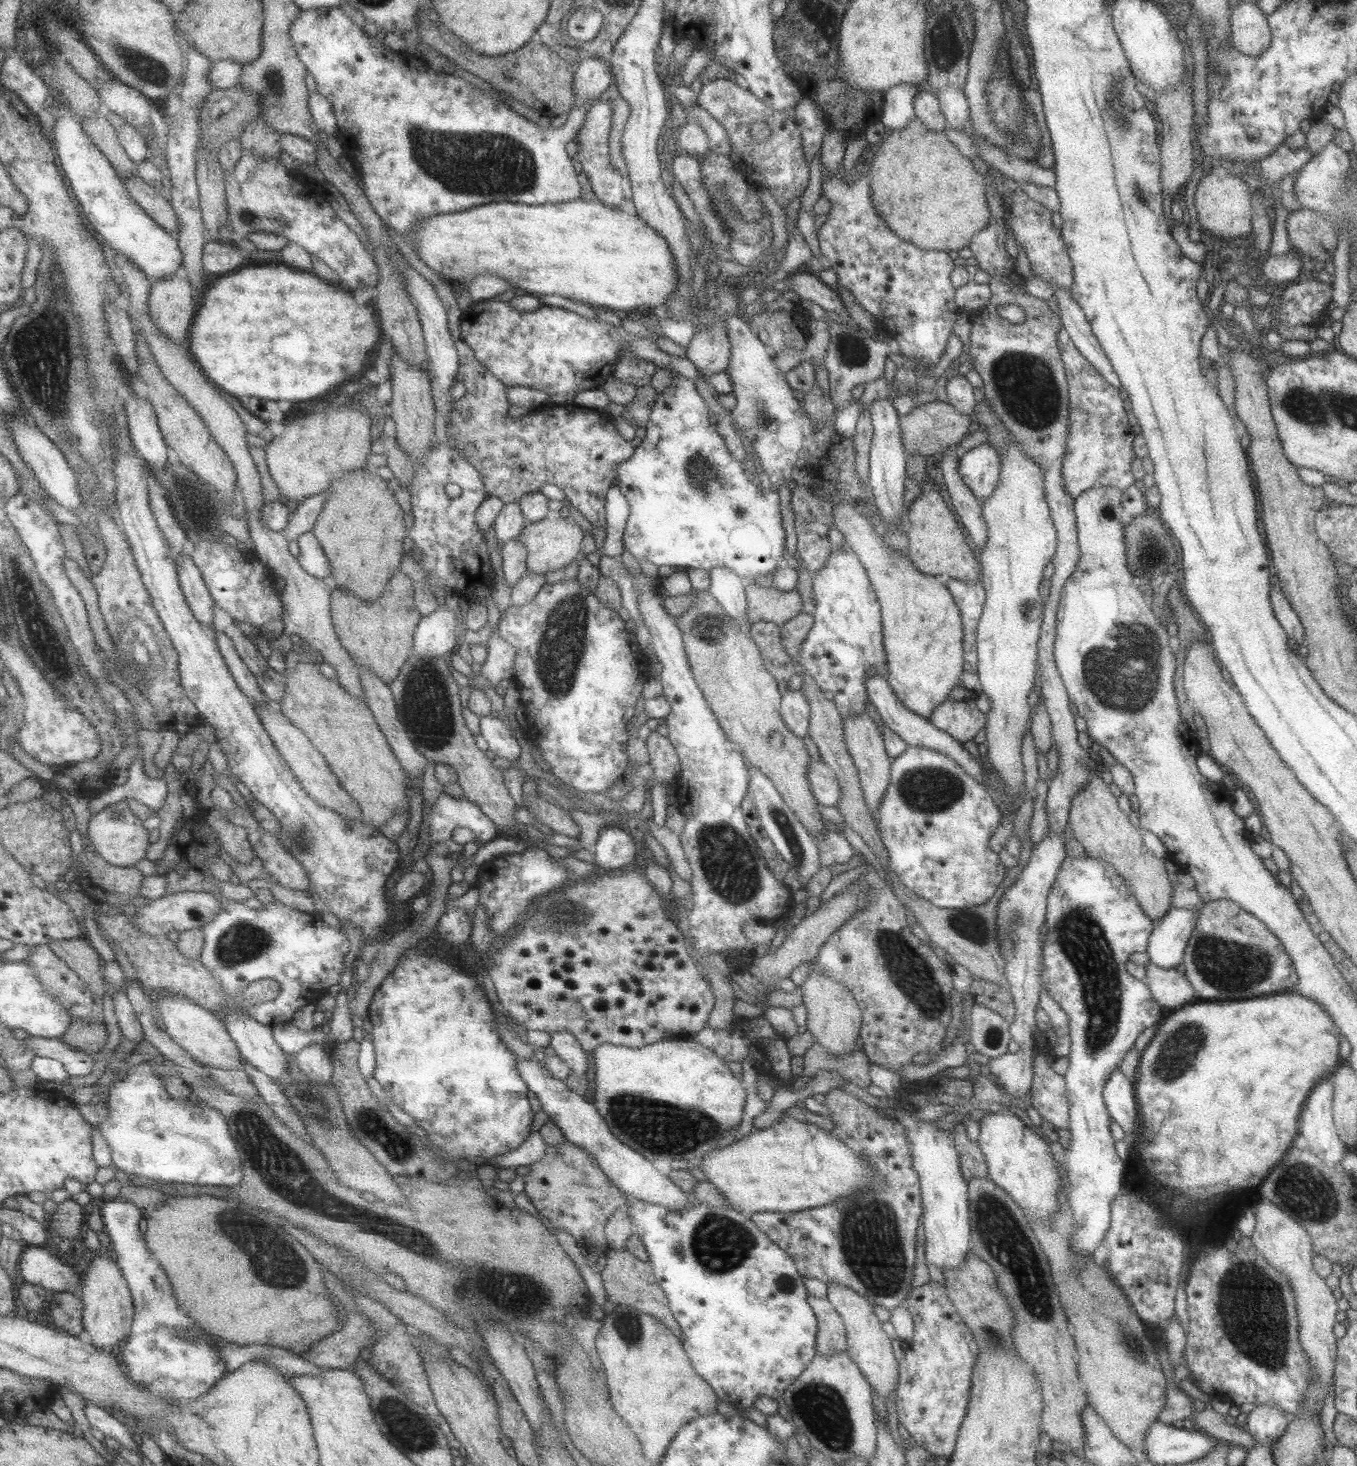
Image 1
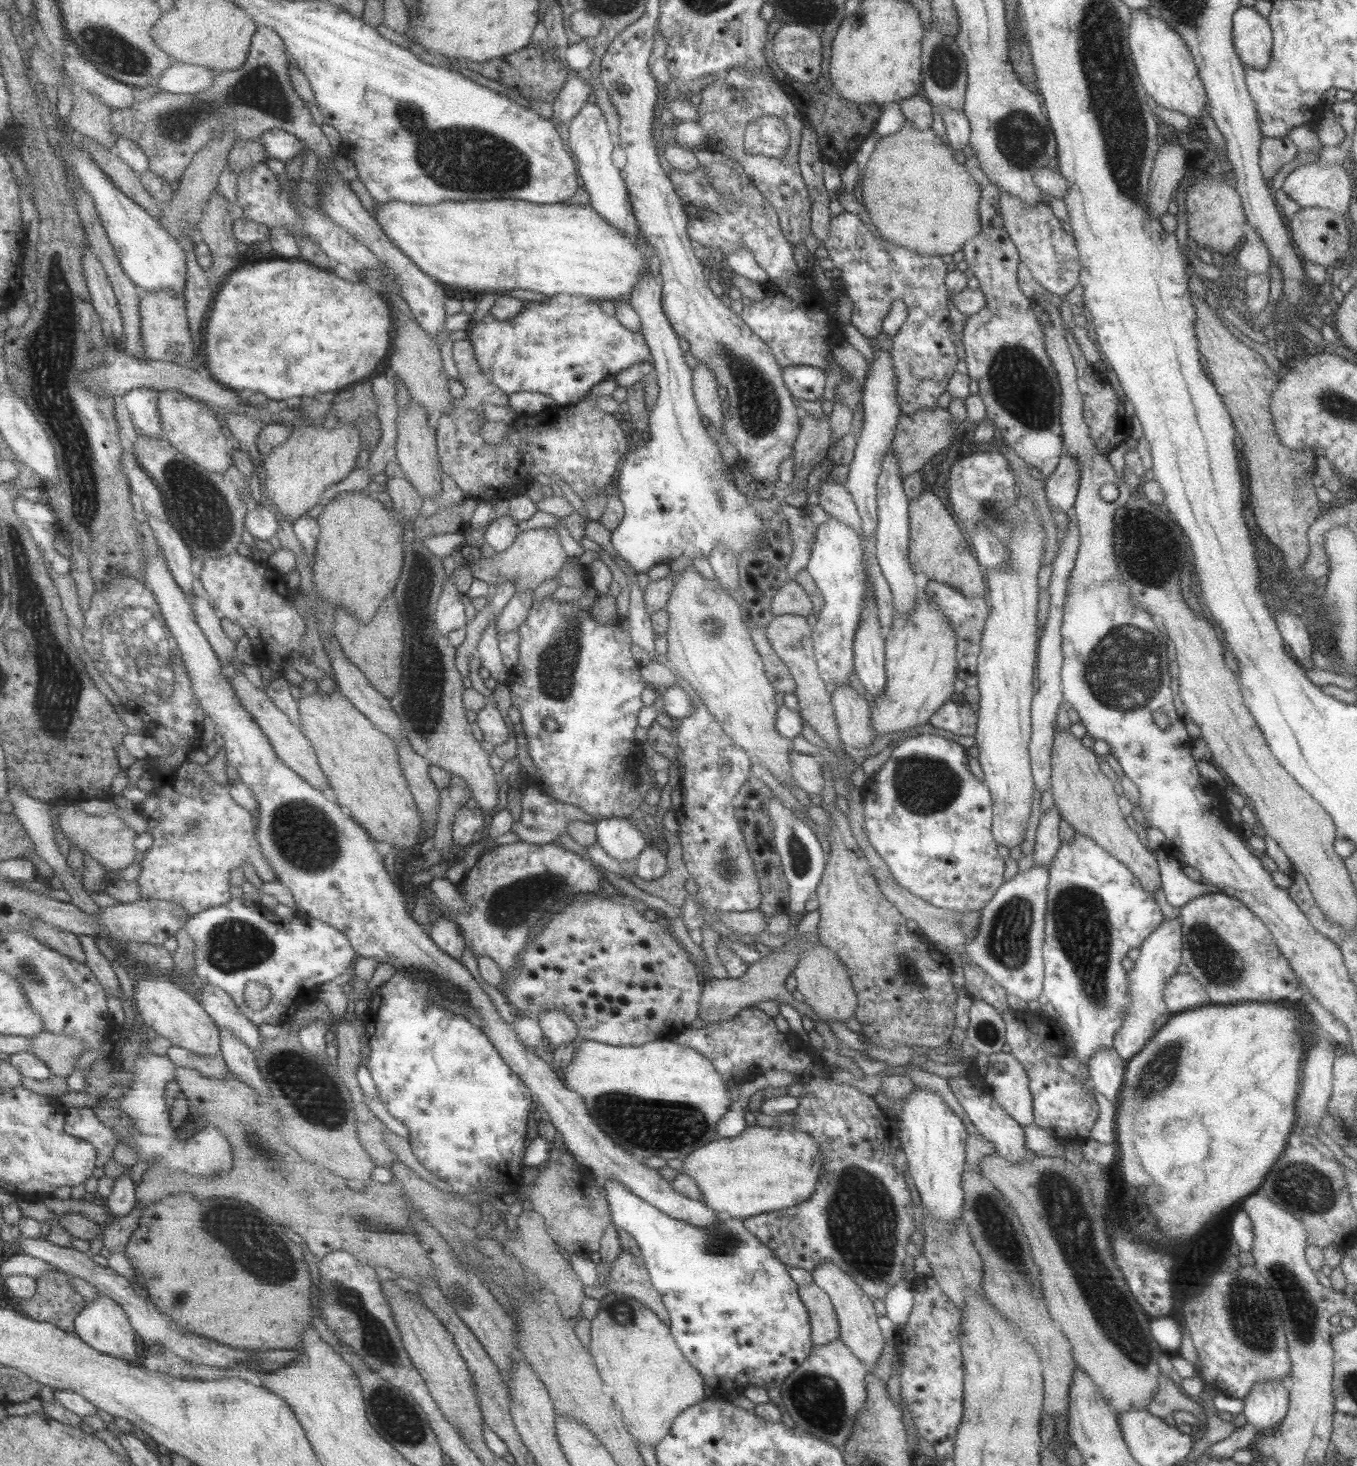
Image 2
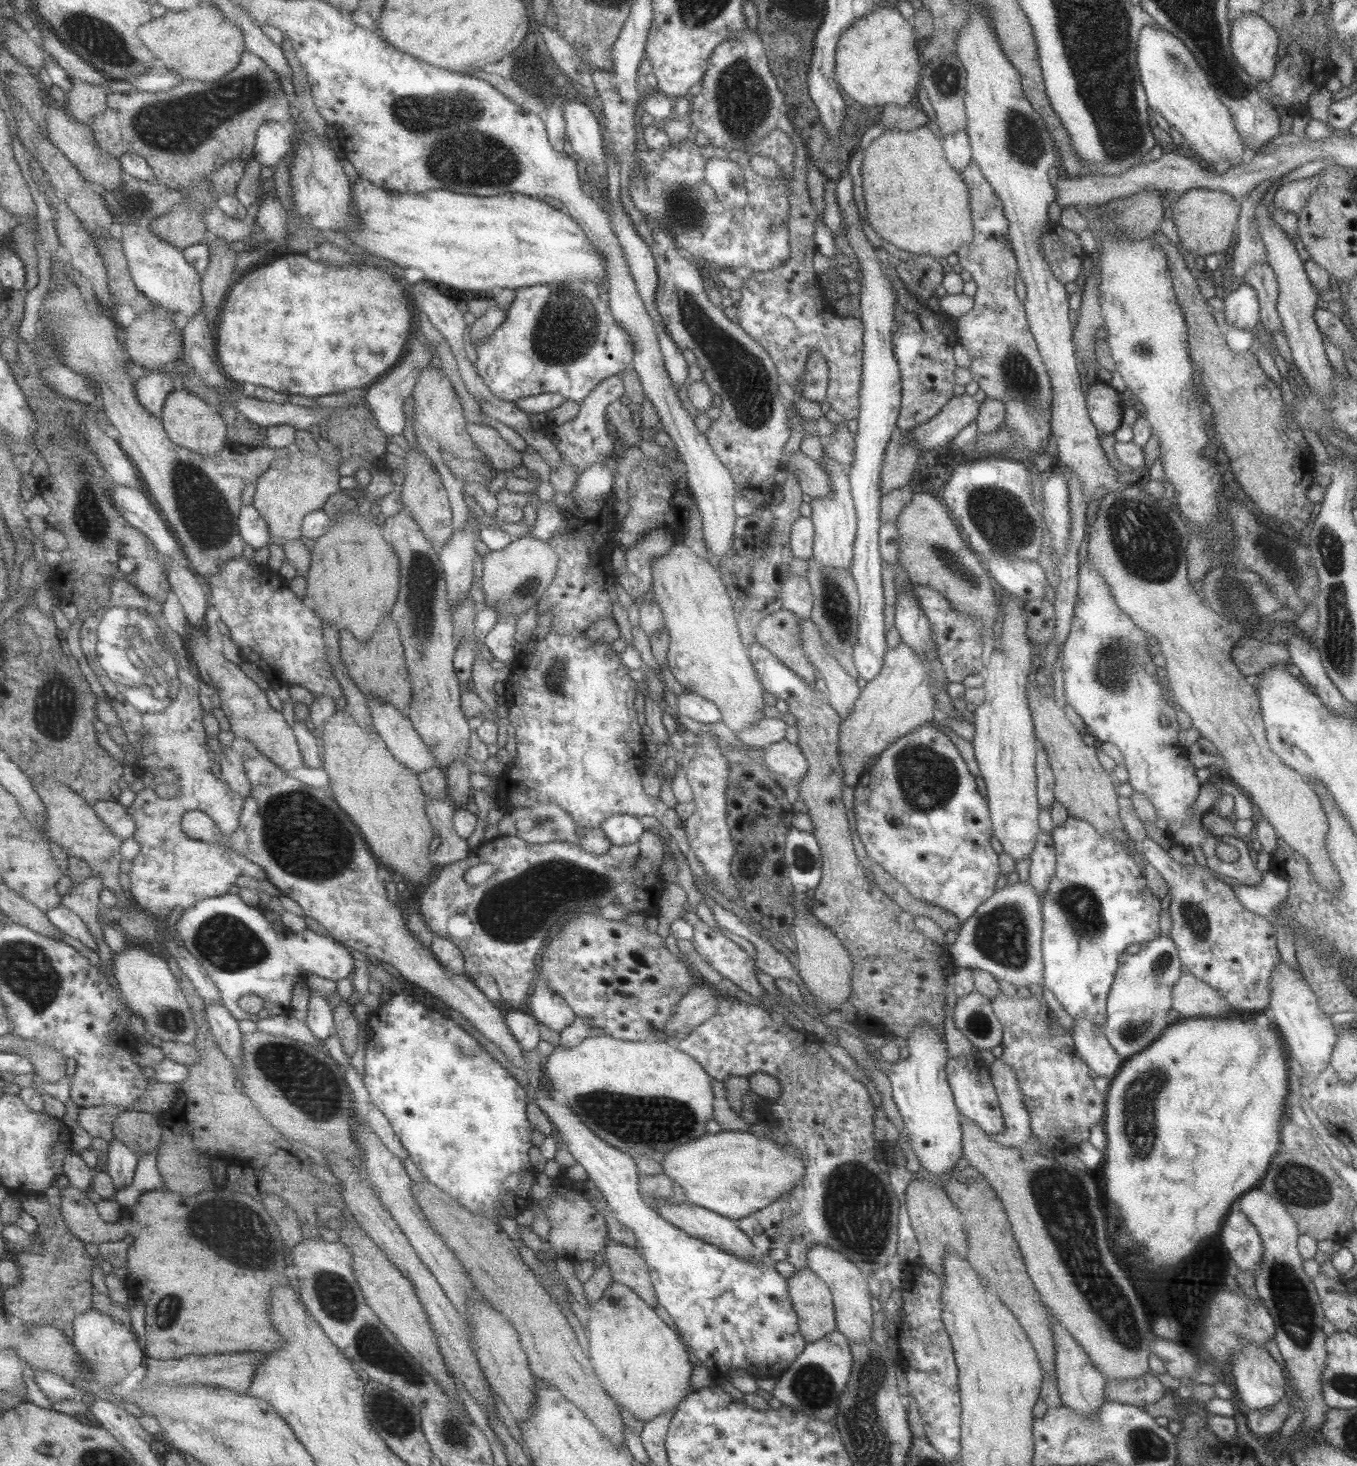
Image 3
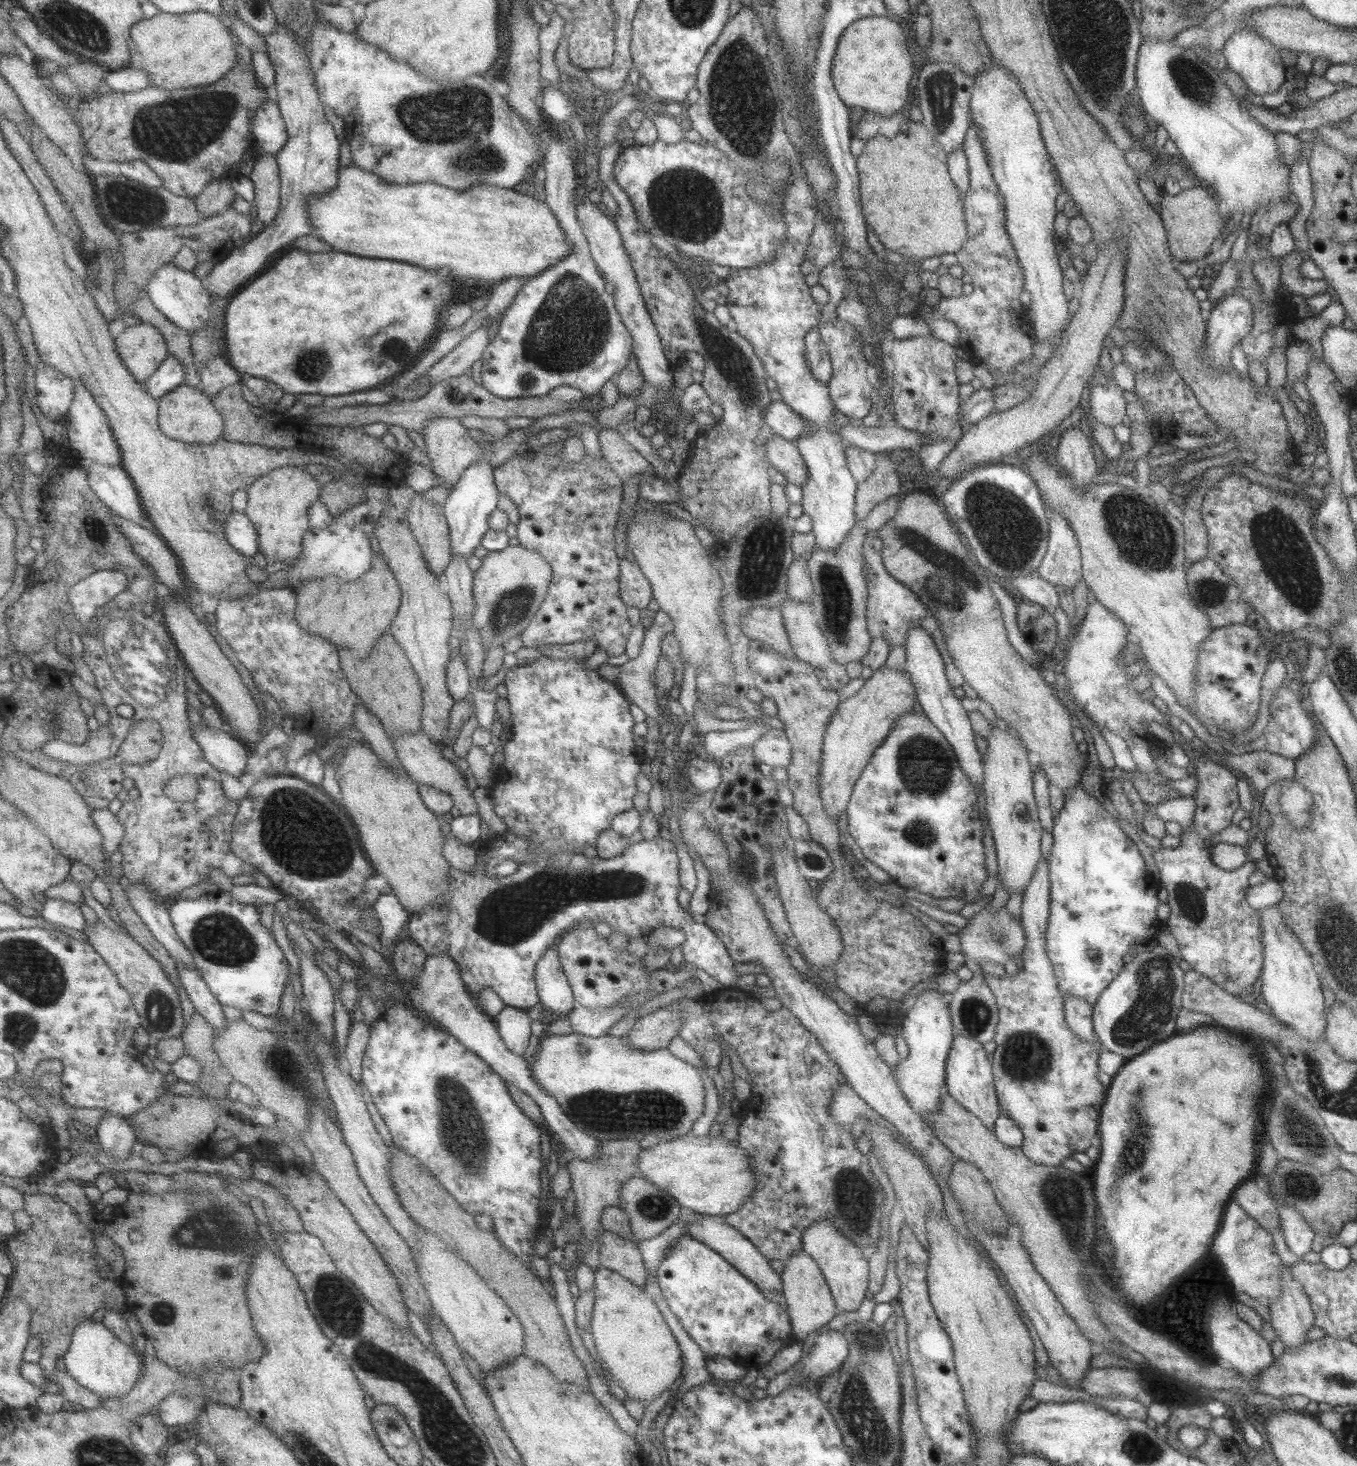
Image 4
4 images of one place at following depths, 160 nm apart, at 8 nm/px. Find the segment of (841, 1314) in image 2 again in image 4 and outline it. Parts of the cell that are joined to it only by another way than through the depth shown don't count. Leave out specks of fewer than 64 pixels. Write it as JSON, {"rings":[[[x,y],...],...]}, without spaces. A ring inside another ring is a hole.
{"rings":[[[827,1220],[813,1222],[809,1228],[805,1228],[801,1235],[801,1242],[801,1250],[805,1251],[817,1263],[819,1270],[822,1272],[839,1312],[855,1311],[868,1290],[868,1260],[863,1257],[862,1250],[846,1236],[836,1231],[833,1226],[829,1226]]]}

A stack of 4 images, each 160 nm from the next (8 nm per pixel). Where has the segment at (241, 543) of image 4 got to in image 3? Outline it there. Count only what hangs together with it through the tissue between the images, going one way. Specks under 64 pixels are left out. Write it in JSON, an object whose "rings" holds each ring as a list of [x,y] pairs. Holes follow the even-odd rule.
{"rings":[[[255,505],[244,506],[240,516],[241,537],[253,549],[265,548],[271,543],[272,534],[269,522],[265,521]]]}

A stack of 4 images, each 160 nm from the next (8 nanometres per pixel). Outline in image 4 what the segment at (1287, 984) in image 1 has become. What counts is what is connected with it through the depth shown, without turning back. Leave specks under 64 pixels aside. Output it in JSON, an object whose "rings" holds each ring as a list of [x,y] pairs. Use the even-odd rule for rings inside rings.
{"rings":[[[1201,754],[1195,756],[1195,760],[1193,760],[1193,772],[1195,772],[1195,788],[1192,797],[1195,808],[1191,822],[1186,829],[1182,828],[1182,832],[1178,836],[1179,845],[1175,848],[1161,846],[1159,850],[1152,850],[1153,860],[1159,870],[1157,877],[1166,890],[1165,903],[1170,909],[1165,926],[1175,939],[1179,952],[1178,958],[1185,960],[1191,970],[1205,976],[1217,987],[1225,990],[1227,994],[1240,996],[1242,992],[1246,992],[1251,997],[1252,985],[1262,971],[1263,945],[1261,945],[1258,911],[1247,904],[1246,890],[1249,887],[1247,879],[1251,873],[1259,869],[1259,862],[1249,859],[1233,870],[1221,870],[1211,860],[1211,844],[1208,843],[1213,834],[1222,833],[1227,829],[1232,822],[1233,813],[1238,809],[1239,803],[1235,787],[1238,776],[1229,767]]]}

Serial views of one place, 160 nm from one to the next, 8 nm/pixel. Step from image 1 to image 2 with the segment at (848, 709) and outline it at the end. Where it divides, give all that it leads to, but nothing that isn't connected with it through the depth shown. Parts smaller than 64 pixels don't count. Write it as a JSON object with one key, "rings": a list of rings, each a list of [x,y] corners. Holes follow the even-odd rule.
{"rings":[[[833,517],[819,524],[815,531],[815,542],[810,548],[810,557],[805,565],[818,591],[821,592],[823,607],[816,614],[816,622],[811,629],[814,659],[819,676],[825,683],[837,685],[855,684],[853,673],[853,637],[861,608],[871,602],[862,559],[863,544],[849,528]],[[852,671],[852,672],[851,672]]]}

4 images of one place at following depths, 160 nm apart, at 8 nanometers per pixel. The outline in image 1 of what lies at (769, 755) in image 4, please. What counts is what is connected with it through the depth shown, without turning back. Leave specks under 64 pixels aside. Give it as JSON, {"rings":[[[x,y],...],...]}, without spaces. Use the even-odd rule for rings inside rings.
{"rings":[[[809,761],[805,776],[809,790],[818,804],[836,806],[840,786],[834,772],[823,761]]]}

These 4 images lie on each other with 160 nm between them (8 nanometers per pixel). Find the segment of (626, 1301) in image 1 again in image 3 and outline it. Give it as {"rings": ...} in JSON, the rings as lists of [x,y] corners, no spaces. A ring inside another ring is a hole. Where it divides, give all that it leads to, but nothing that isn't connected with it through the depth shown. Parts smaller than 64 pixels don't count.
{"rings":[[[607,1239],[602,1257],[610,1270],[613,1281],[628,1286],[651,1308],[655,1307],[656,1296],[648,1273],[648,1266],[639,1257],[635,1247],[628,1247]]]}

